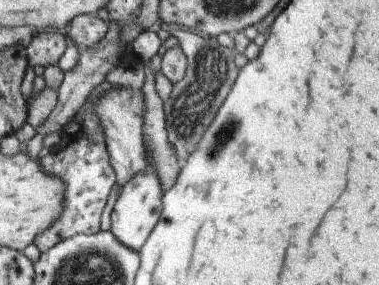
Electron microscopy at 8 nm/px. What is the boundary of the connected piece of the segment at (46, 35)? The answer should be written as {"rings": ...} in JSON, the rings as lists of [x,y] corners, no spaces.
{"rings":[[[46,29],[34,34],[26,46],[28,65],[30,67],[48,67],[57,65],[68,47],[69,38],[65,32]]]}

